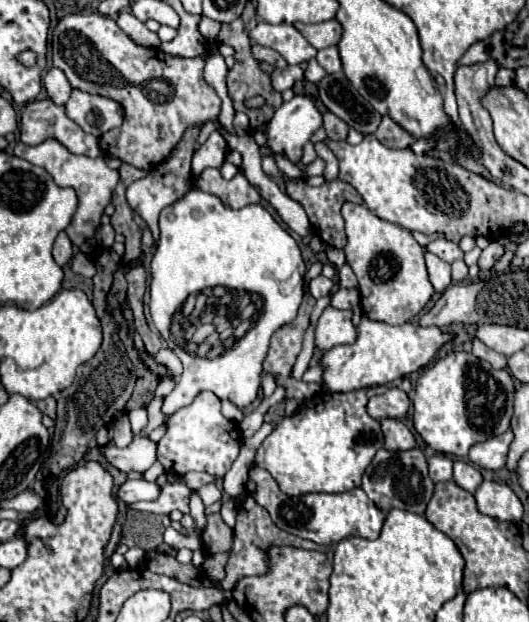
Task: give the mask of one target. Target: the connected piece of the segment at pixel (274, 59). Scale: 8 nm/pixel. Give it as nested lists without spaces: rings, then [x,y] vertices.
[[[259,44],[253,46],[253,56],[255,56],[257,60],[267,62],[267,64],[277,66],[277,68],[285,68],[285,66],[287,66],[287,62],[283,60],[283,56],[281,56],[279,52],[275,52],[275,50],[271,50],[271,48],[265,48],[265,46],[259,46]]]

